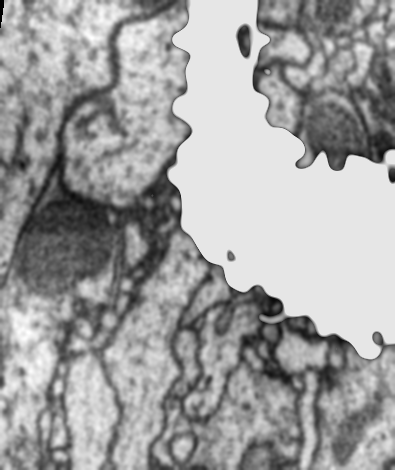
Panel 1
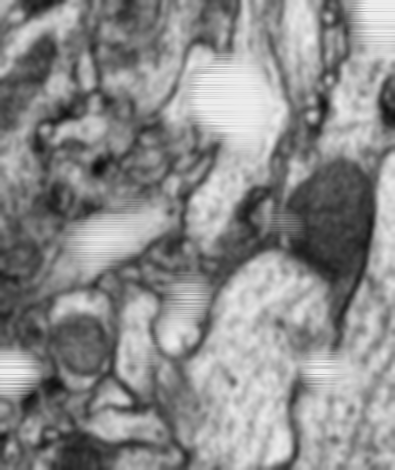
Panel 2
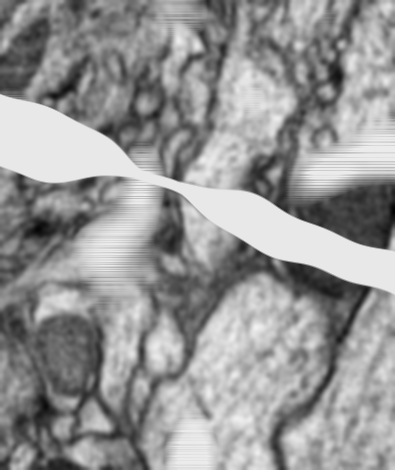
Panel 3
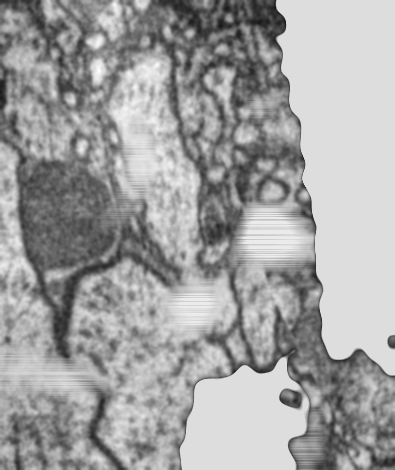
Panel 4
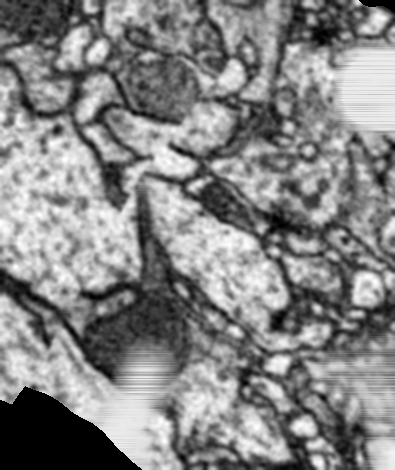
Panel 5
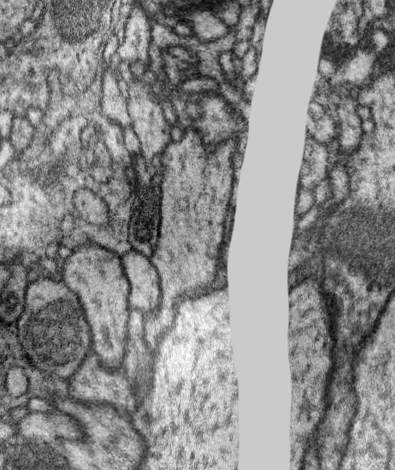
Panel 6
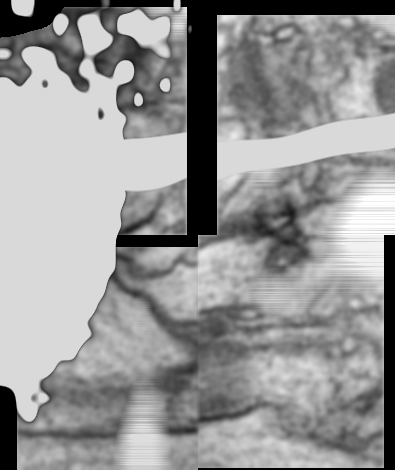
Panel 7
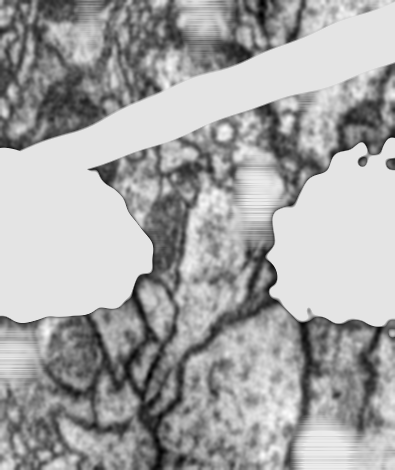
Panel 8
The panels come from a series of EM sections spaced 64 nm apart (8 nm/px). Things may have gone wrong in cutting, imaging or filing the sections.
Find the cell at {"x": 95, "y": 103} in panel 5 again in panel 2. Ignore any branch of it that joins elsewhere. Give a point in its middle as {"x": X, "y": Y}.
{"x": 111, "y": 393}

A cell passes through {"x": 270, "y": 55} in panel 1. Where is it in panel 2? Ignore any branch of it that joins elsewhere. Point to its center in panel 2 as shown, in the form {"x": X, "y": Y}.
{"x": 142, "y": 425}

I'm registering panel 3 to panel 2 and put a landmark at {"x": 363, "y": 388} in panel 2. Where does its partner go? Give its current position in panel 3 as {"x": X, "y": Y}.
{"x": 368, "y": 398}

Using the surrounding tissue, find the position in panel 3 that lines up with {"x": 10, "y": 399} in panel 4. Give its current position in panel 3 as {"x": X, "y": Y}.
{"x": 365, "y": 438}

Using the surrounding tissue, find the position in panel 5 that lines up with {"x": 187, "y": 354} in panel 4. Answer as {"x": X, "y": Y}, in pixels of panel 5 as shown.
{"x": 76, "y": 195}

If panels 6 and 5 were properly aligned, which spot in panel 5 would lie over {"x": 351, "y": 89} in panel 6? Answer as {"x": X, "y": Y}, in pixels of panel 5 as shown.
{"x": 283, "y": 406}

